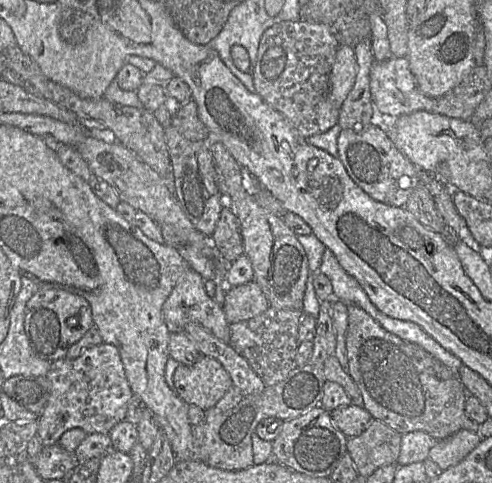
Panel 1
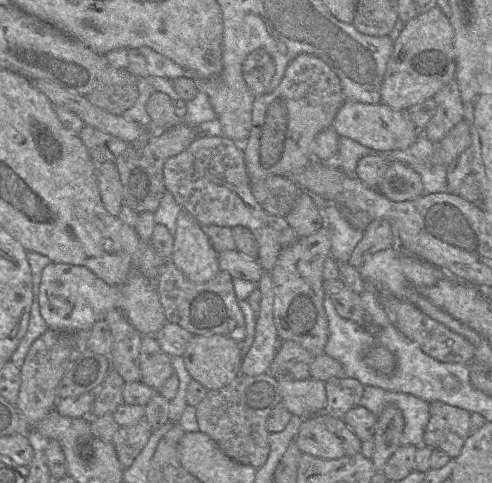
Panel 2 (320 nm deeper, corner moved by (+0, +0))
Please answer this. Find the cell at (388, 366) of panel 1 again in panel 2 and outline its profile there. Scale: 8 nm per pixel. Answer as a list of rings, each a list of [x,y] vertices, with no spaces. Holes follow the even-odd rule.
[[[442,401],[428,403],[429,421],[424,431],[423,445],[440,449],[455,459],[470,435],[471,413]]]

